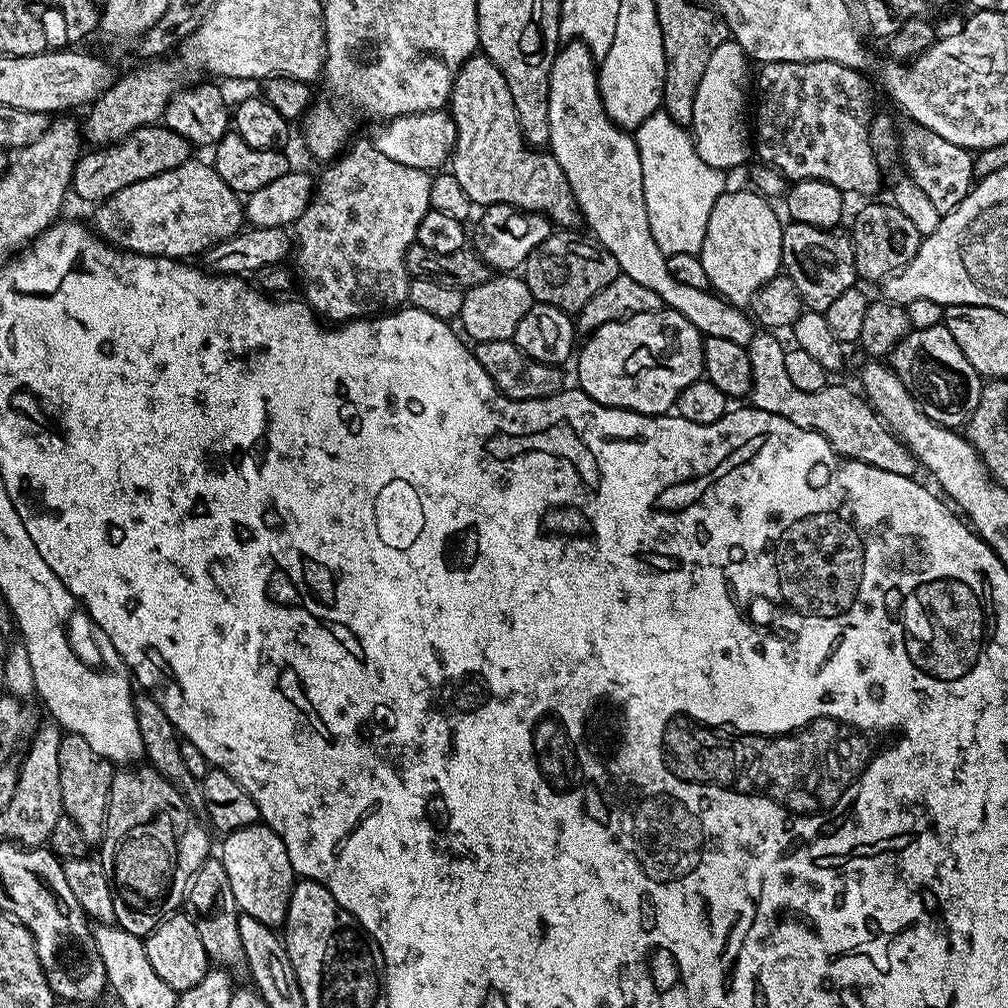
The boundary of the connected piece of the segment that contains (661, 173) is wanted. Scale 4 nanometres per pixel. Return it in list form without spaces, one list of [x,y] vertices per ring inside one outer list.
[[[663,110],[650,114],[650,118],[646,118],[646,122],[642,122],[634,129],[636,137],[636,145],[638,146],[638,158],[642,158],[642,194],[646,194],[646,214],[650,218],[650,232],[654,234],[654,242],[658,242],[658,248],[662,250],[665,256],[670,257],[674,254],[698,254],[702,250],[702,242],[706,238],[706,226],[710,222],[710,210],[714,210],[714,202],[718,202],[718,198],[726,191],[724,184],[725,173],[719,168],[710,166],[702,160],[698,150],[696,149],[695,139],[685,125],[674,122],[674,118],[670,118],[670,114]]]

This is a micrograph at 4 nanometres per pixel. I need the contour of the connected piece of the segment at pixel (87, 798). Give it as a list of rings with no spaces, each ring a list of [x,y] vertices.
[[[64,732],[58,746],[58,770],[62,782],[62,806],[64,815],[69,816],[82,830],[82,838],[86,838],[89,846],[105,839],[104,823],[108,817],[108,799],[114,768],[109,761],[94,754],[94,749],[86,743],[86,738],[78,738],[78,734]]]

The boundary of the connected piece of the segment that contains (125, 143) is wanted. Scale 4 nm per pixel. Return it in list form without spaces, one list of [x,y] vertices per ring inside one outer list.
[[[149,126],[134,130],[117,144],[100,146],[88,151],[76,161],[71,191],[74,196],[76,192],[80,200],[103,202],[118,194],[118,190],[134,186],[134,182],[142,182],[146,178],[154,178],[166,170],[182,166],[193,155],[194,148],[186,138],[182,138],[182,134],[176,134],[174,130],[163,126]]]

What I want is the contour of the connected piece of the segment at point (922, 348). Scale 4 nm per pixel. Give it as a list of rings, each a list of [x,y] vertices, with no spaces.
[[[943,323],[929,328],[913,328],[898,346],[894,346],[890,357],[894,374],[910,390],[916,405],[934,422],[947,428],[959,429],[967,425],[980,401],[982,378],[966,362],[966,354],[958,350],[958,342],[944,328]]]

